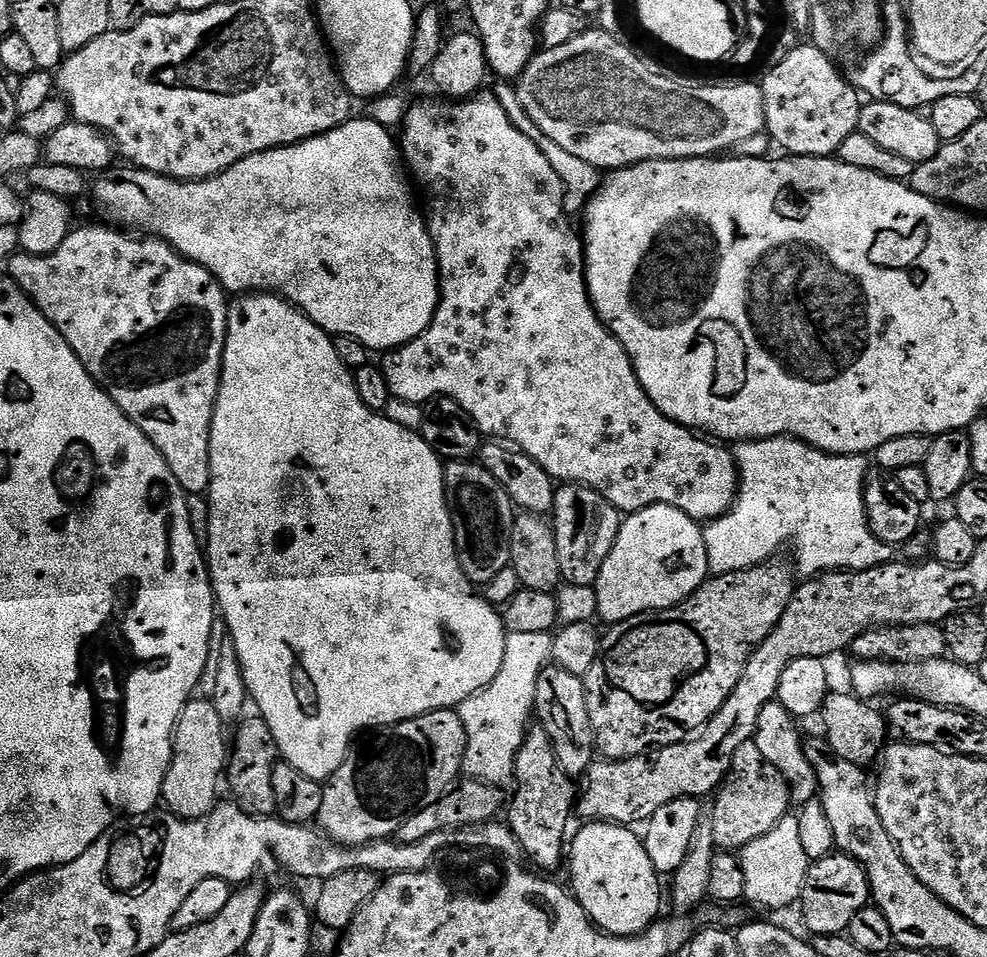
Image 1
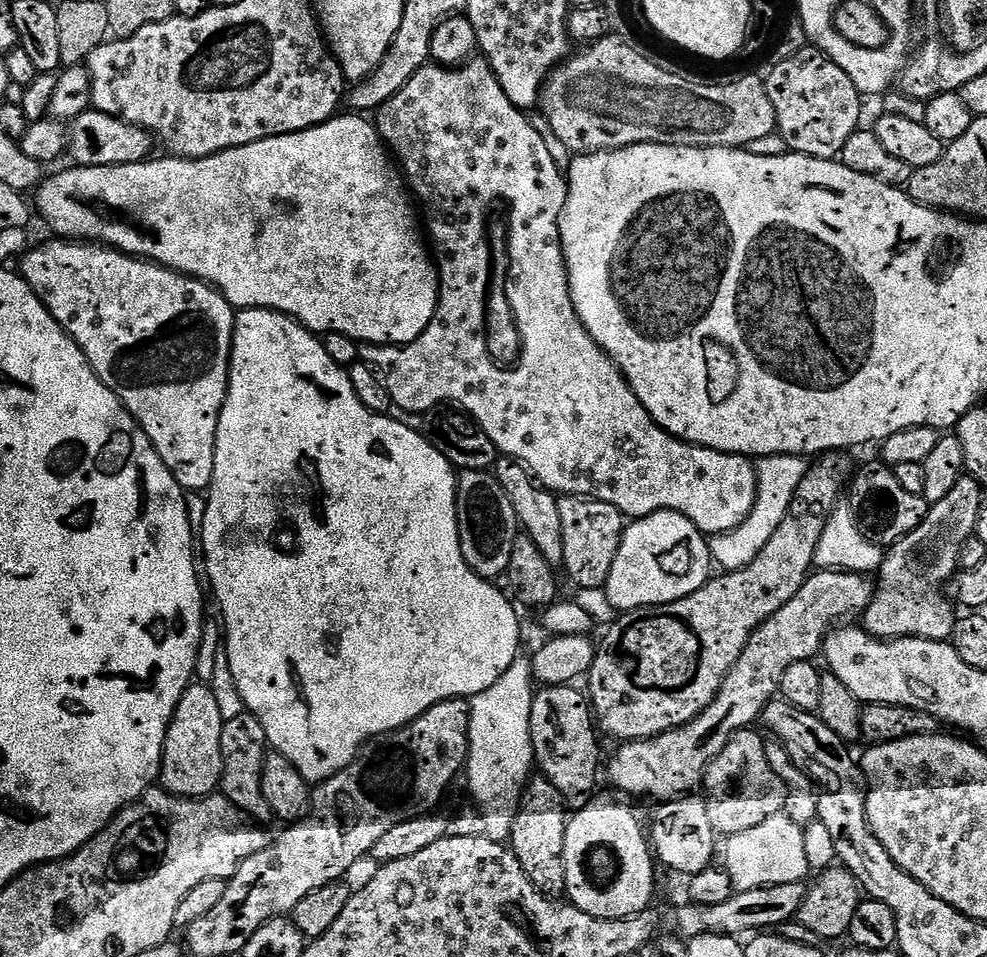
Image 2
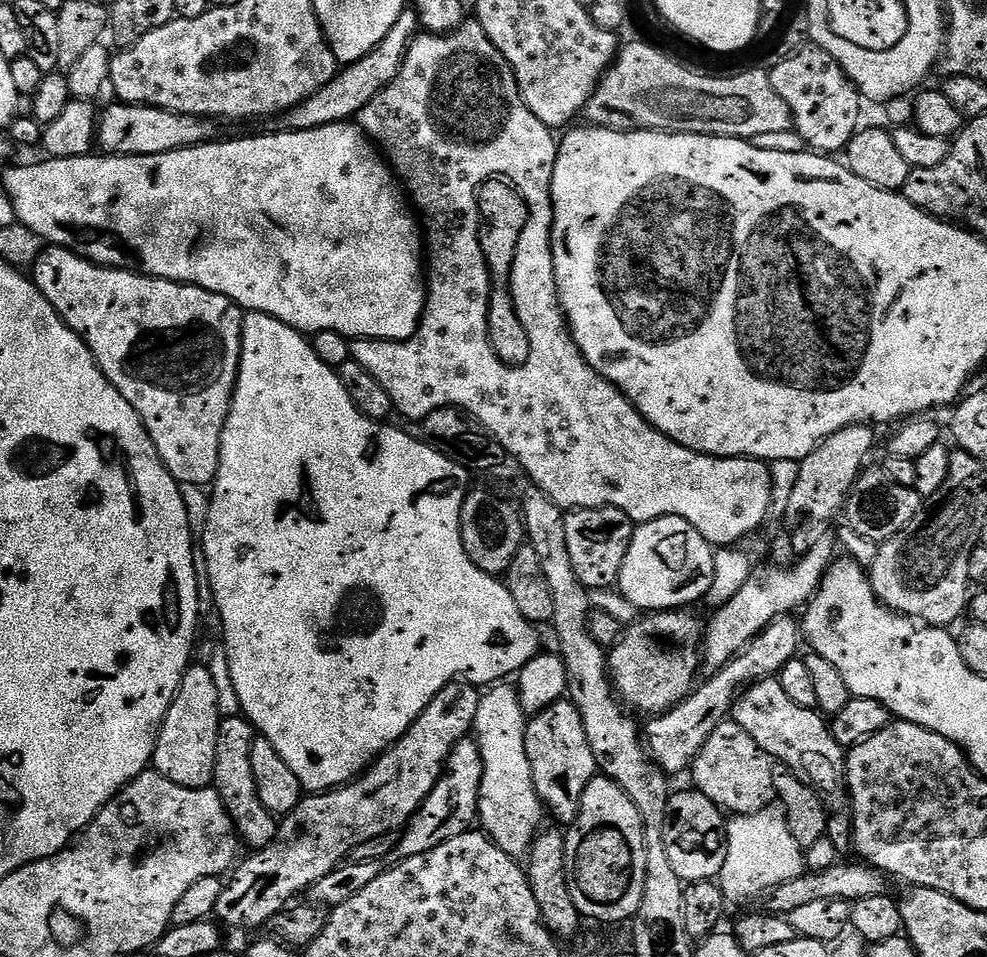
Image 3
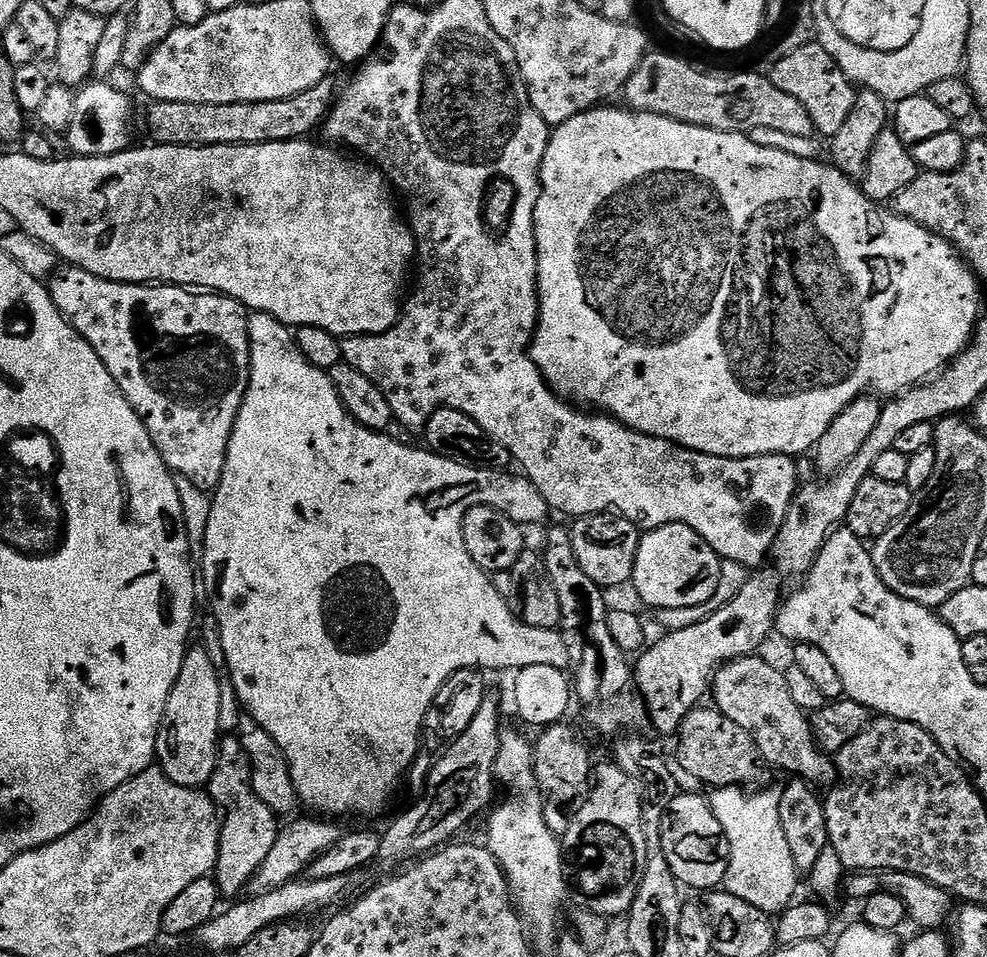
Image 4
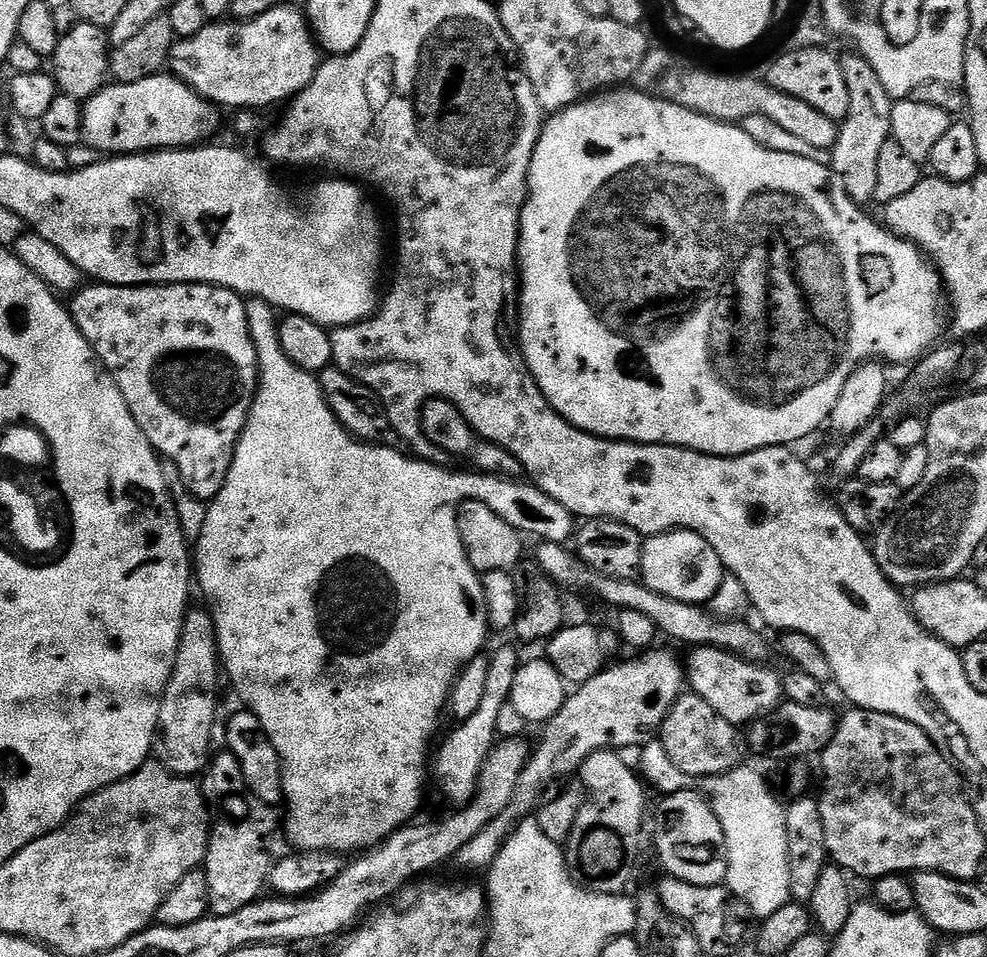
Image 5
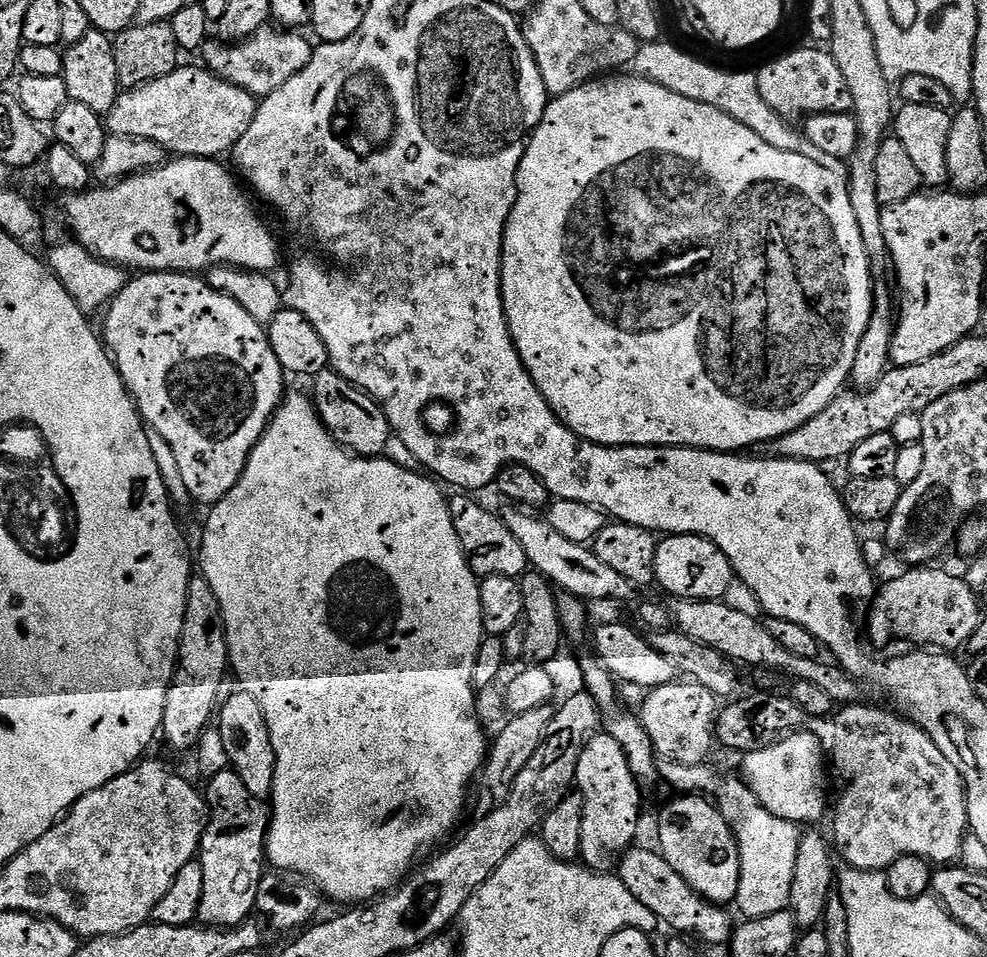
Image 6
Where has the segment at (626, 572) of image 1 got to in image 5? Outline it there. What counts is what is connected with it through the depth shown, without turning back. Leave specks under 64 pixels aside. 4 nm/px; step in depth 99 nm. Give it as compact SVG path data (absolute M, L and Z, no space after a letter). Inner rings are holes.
M677 530L645 539L640 567L642 583L666 598L687 604L707 605L714 598L725 575L724 563L718 558L714 546L710 546L710 542L696 532Z

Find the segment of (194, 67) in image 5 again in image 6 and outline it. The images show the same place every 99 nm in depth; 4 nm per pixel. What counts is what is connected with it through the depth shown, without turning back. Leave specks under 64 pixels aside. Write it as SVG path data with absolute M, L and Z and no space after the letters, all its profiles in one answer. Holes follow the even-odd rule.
M265 26L240 44L209 42L202 49L202 64L207 71L221 76L226 82L246 90L252 96L263 98L278 90L278 86L286 86L286 82L290 82L290 78L294 78L294 74L310 62L314 51L313 41L300 34L296 30Z

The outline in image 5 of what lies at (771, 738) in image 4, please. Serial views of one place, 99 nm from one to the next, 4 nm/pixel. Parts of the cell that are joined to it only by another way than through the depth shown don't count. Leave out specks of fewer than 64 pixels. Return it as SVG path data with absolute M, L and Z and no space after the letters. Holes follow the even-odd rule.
M696 646L686 656L686 680L691 691L700 696L726 722L737 726L751 725L753 722L767 717L776 711L782 703L784 686L781 673L772 668L764 668L763 663L754 660L745 660L743 656L735 656L721 648L710 648L707 646Z

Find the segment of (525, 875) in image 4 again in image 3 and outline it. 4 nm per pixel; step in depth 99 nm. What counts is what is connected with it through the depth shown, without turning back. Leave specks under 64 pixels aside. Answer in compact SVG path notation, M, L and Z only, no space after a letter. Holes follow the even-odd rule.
M500 682L489 687L481 695L478 702L478 714L474 729L474 739L482 754L482 786L480 787L478 824L484 835L493 840L503 852L520 858L532 847L533 840L541 831L540 812L542 813L542 805L534 790L532 763L526 754L528 720L522 705L520 705L517 689L512 686L507 688L506 685L507 683Z

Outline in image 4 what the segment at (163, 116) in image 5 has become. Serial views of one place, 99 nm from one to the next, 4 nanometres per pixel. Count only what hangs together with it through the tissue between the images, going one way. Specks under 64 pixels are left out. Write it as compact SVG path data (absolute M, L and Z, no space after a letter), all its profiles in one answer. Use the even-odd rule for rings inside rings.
M89 82L76 92L74 98L74 114L70 118L70 126L66 133L69 153L72 156L113 156L128 151L132 140L132 104L124 92L111 88L108 82Z

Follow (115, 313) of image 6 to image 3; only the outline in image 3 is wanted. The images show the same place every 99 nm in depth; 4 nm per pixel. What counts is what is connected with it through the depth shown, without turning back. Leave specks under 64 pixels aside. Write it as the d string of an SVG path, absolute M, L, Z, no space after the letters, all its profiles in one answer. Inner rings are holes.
M55 246L41 251L30 269L30 279L64 319L64 325L80 335L118 394L134 406L172 477L180 485L193 484L199 488L211 485L218 474L222 430L232 405L236 375L240 373L240 335L245 318L240 305L193 284L159 280L135 270L104 268L68 248Z

